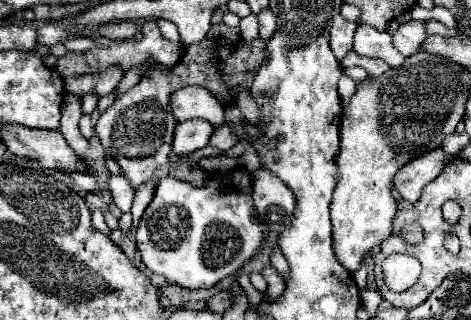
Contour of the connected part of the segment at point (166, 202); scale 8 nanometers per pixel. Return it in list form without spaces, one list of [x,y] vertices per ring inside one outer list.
[[[247,172],[243,174],[243,186],[233,188],[229,184],[221,192],[209,188],[209,178],[199,188],[191,182],[177,180],[171,174],[161,176],[155,196],[135,234],[137,250],[145,266],[173,284],[199,290],[215,286],[219,280],[235,274],[243,264],[247,264],[263,248],[265,230],[255,218],[251,176]]]

